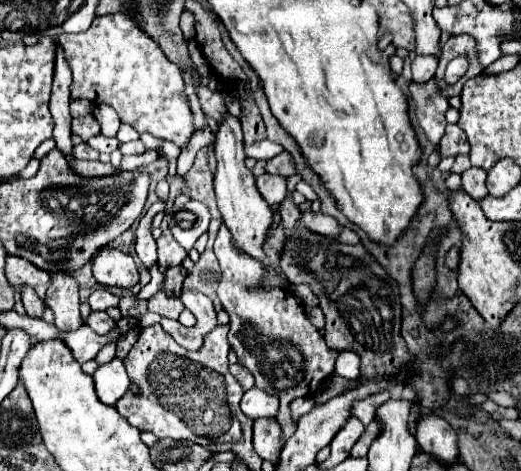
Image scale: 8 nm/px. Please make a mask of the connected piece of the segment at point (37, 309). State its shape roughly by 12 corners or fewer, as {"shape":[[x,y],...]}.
{"shape":[[33,287],[21,289],[21,301],[29,317],[41,317],[45,303]]}

